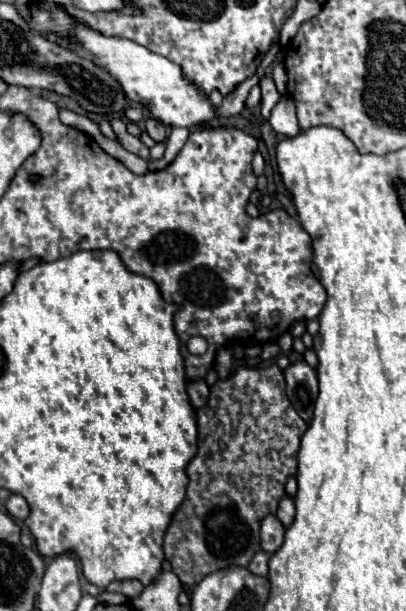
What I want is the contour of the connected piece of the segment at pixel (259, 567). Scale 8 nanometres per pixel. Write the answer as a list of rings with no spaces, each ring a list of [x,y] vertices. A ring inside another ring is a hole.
[[[260,550],[260,552],[256,552],[256,554],[252,556],[252,562],[248,564],[248,570],[250,570],[252,574],[256,574],[256,576],[266,578],[266,576],[268,576],[268,560],[270,560],[270,554],[264,552],[264,550]]]

